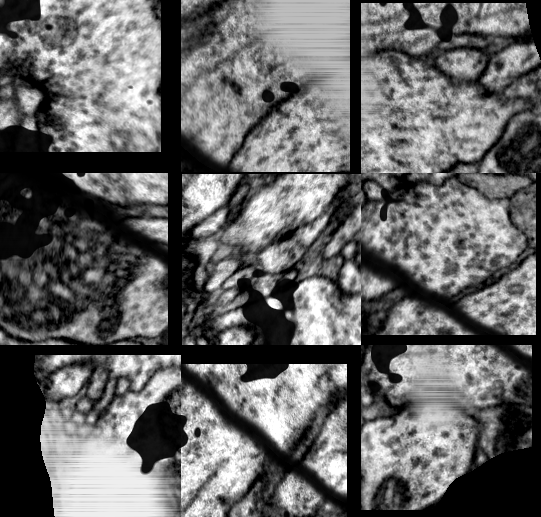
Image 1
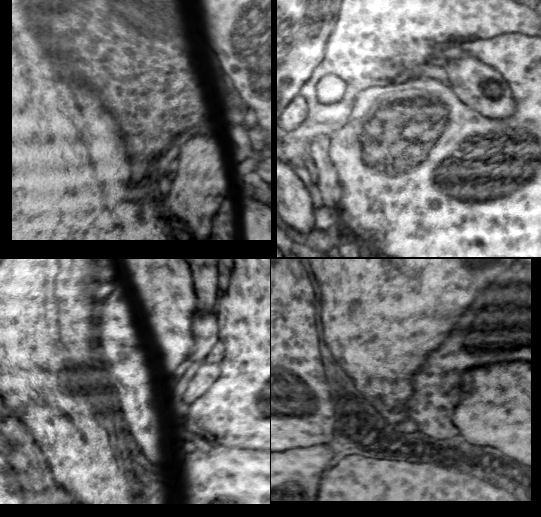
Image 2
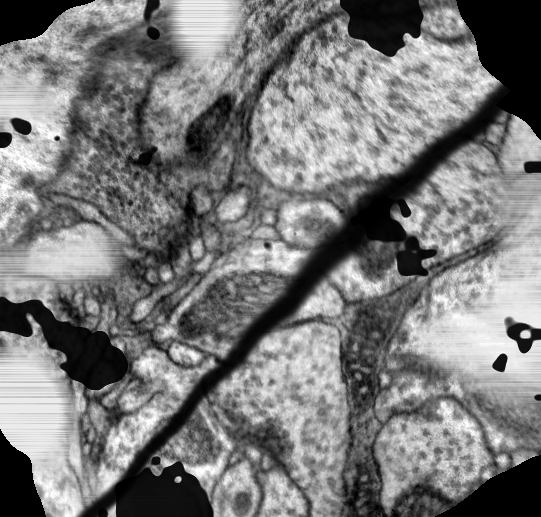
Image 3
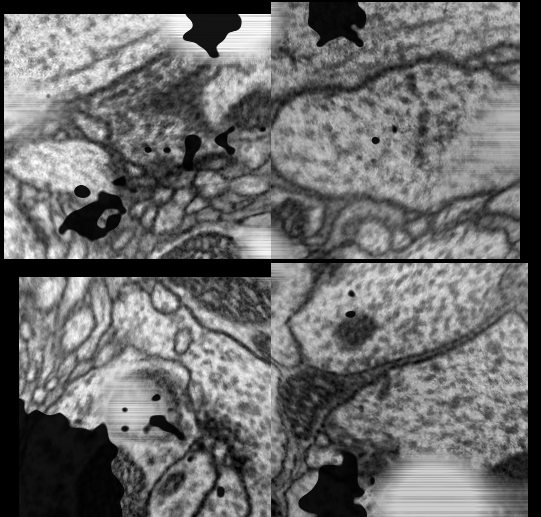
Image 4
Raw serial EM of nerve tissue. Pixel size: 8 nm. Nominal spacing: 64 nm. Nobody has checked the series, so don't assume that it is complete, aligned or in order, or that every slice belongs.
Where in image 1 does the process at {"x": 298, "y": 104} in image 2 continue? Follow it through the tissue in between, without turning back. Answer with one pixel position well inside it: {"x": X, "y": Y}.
{"x": 348, "y": 278}

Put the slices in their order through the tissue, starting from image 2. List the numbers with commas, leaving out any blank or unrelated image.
2, 3, 4, 1

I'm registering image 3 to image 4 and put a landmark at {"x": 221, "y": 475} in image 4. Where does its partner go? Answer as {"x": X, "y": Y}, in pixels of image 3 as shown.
{"x": 263, "y": 486}

